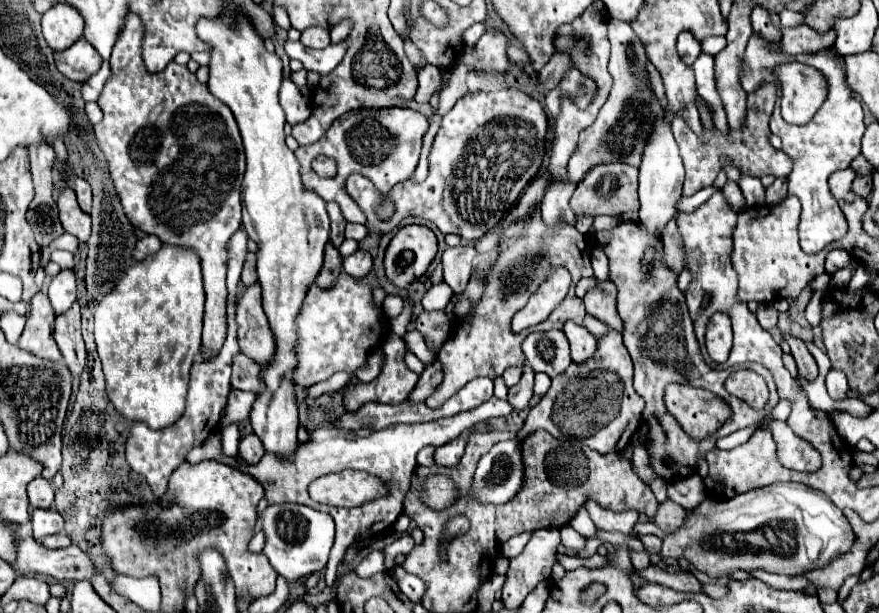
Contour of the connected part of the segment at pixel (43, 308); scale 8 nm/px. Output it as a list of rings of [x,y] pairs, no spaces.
[[[37,293],[31,299],[31,313],[27,315],[27,325],[17,345],[37,357],[59,361],[61,353],[57,349],[57,343],[53,341],[53,323],[55,315],[47,295]]]

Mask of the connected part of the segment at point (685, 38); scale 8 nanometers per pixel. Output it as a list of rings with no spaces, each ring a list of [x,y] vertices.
[[[681,33],[681,37],[677,39],[677,51],[679,51],[679,57],[687,63],[687,65],[693,65],[695,59],[701,55],[701,43],[689,33]]]

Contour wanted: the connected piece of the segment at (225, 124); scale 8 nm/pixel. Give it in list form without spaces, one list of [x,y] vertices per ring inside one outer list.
[[[129,13],[125,17],[125,25],[123,31],[115,43],[113,55],[109,59],[109,65],[113,69],[113,77],[109,77],[109,81],[105,83],[105,89],[101,91],[101,97],[97,101],[97,105],[103,111],[103,121],[95,125],[95,137],[97,143],[101,147],[101,151],[105,153],[107,161],[109,161],[109,171],[111,171],[111,179],[115,183],[115,189],[121,197],[125,215],[129,217],[131,225],[143,233],[149,235],[157,235],[163,243],[173,243],[173,245],[185,245],[191,247],[199,253],[201,257],[201,265],[203,265],[203,285],[205,285],[205,295],[207,295],[207,303],[205,303],[205,321],[203,321],[203,347],[205,351],[217,355],[223,347],[225,341],[225,331],[227,331],[227,323],[225,323],[225,305],[227,305],[227,287],[225,287],[225,275],[227,275],[227,241],[229,237],[241,227],[241,191],[239,185],[243,181],[243,173],[245,173],[245,153],[243,153],[243,143],[241,143],[241,135],[235,123],[235,117],[231,113],[231,109],[221,103],[217,97],[211,95],[211,91],[207,89],[205,83],[199,83],[195,73],[191,73],[187,67],[177,65],[175,61],[171,61],[161,73],[149,73],[141,61],[141,37],[145,35],[145,29],[141,29],[141,19],[135,13]]]

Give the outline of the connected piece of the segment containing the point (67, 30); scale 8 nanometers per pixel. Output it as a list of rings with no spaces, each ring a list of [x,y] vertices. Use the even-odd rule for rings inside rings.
[[[57,3],[53,9],[43,13],[41,31],[49,47],[61,51],[83,37],[83,17],[73,7]]]

